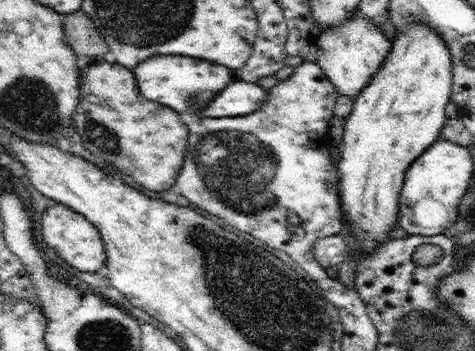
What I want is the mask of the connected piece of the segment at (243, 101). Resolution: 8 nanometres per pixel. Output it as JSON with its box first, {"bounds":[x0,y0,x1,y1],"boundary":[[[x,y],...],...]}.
{"bounds":[203,77,267,116],"boundary":[[[235,77],[217,93],[215,102],[203,110],[203,116],[245,116],[263,107],[266,97],[267,92],[258,83]]]}

